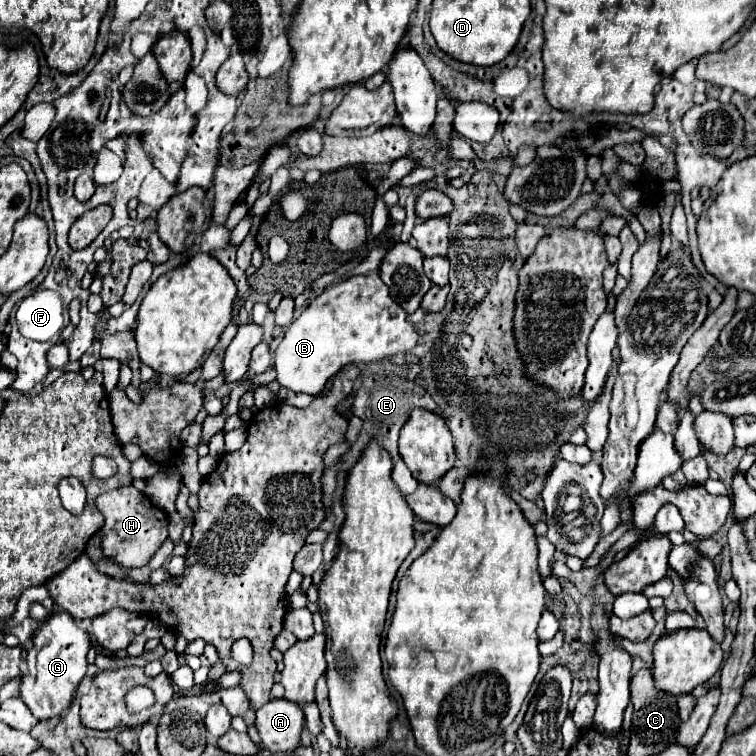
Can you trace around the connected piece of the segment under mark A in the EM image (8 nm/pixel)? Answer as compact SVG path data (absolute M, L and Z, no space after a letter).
M272 699L256 711L256 729L268 751L288 753L300 747L304 713L292 701Z

